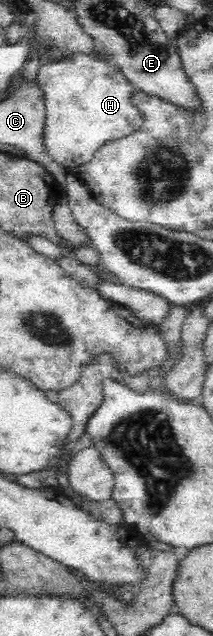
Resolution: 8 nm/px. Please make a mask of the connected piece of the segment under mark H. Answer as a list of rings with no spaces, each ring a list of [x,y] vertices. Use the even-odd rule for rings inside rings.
[[[76,53],[71,59],[41,66],[36,83],[42,89],[45,101],[46,123],[43,130],[45,151],[55,163],[63,165],[70,176],[78,175],[77,167],[89,162],[105,143],[142,129],[144,123],[142,113],[131,102],[135,89],[104,53],[93,55]]]

